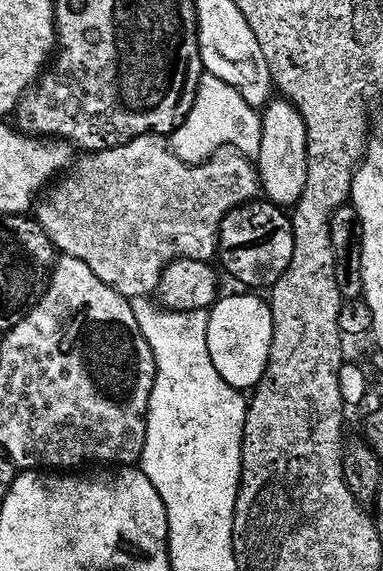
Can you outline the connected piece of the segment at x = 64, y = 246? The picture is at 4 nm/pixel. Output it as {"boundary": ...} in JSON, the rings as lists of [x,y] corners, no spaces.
{"boundary":[[[144,134],[143,136],[135,136],[135,140],[131,140],[122,146],[112,146],[106,150],[85,152],[80,156],[82,157],[81,159],[78,157],[36,199],[36,220],[43,228],[43,232],[47,232],[47,236],[61,254],[70,254],[75,256],[75,260],[83,260],[83,264],[87,264],[87,268],[91,268],[91,272],[95,272],[95,276],[99,276],[99,280],[103,280],[103,284],[115,288],[115,292],[119,292],[124,298],[130,300],[152,295],[157,289],[165,266],[167,263],[176,260],[176,258],[194,258],[204,262],[210,261],[217,253],[217,237],[219,236],[219,228],[221,227],[223,216],[227,216],[227,212],[231,212],[236,206],[243,205],[244,202],[254,201],[259,194],[259,179],[256,165],[245,154],[239,153],[233,146],[219,148],[211,157],[202,162],[184,162],[179,160],[179,156],[171,149],[168,141],[162,135]]]}

